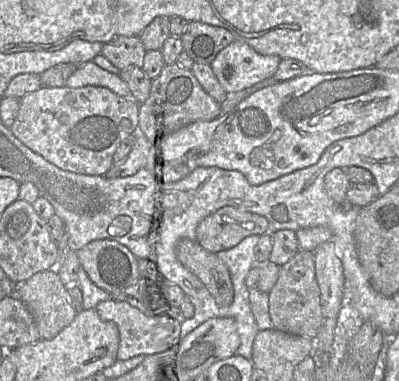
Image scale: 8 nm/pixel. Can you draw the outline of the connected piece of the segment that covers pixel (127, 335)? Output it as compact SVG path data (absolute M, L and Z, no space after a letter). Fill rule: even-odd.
M106 300L95 307L101 319L114 322L119 331L117 360L128 360L138 355L150 355L156 351L180 345L180 325L161 315L148 315L125 301Z

